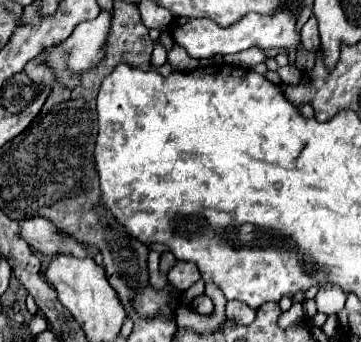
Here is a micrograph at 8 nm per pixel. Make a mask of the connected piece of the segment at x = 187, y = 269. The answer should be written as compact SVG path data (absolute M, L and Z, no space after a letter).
M177 262L177 264L171 268L171 272L167 274L167 278L169 278L169 282L171 282L177 290L185 292L189 286L193 286L193 284L201 278L201 274L199 274L199 270L197 270L195 264L191 264L191 262Z

